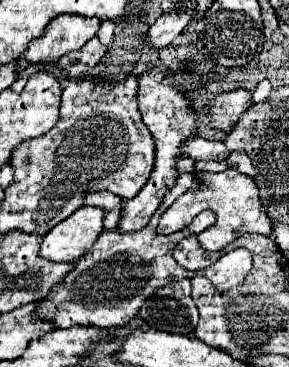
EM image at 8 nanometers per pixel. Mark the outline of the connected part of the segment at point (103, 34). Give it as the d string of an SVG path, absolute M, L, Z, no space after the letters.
M102 22L100 28L98 28L98 32L96 32L96 38L98 38L104 46L108 46L108 44L112 42L112 34L114 34L114 24L112 24L112 22Z

